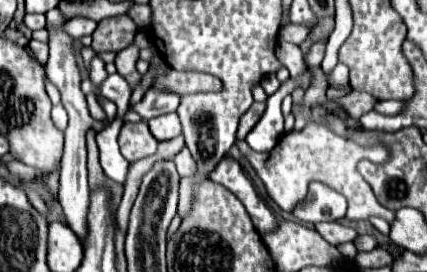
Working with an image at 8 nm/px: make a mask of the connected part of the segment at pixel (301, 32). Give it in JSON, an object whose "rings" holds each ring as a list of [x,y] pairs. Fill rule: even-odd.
{"rings":[[[285,25],[279,33],[279,39],[301,45],[307,39],[307,35],[311,33],[311,29],[313,29],[311,25]]]}

